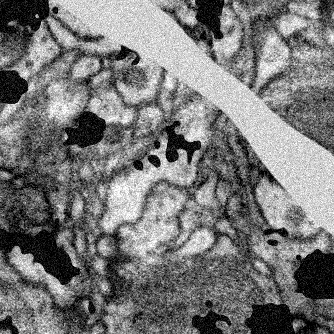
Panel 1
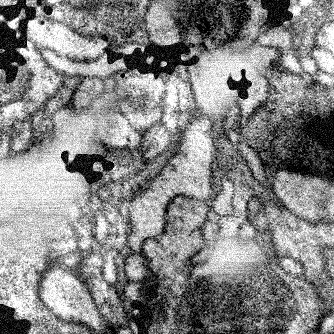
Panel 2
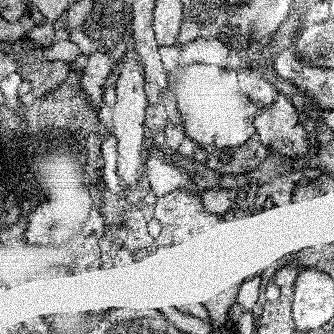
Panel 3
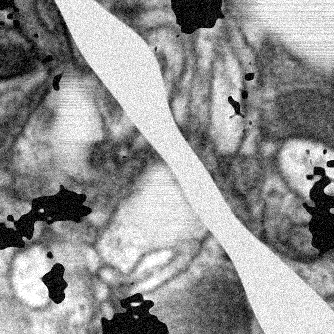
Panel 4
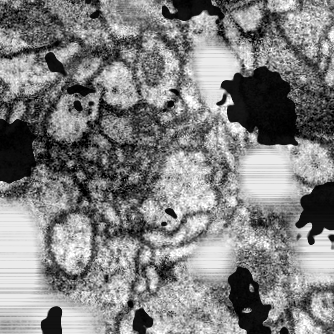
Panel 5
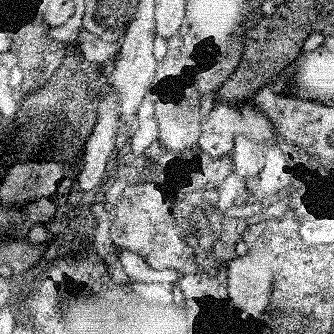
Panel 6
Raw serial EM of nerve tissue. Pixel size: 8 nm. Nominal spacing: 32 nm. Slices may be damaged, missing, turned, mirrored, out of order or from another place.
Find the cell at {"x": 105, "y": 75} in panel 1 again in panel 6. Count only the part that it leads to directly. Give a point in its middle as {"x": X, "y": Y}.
{"x": 217, "y": 135}

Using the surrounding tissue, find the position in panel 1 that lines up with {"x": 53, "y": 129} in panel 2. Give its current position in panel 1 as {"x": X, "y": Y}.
{"x": 42, "y": 103}

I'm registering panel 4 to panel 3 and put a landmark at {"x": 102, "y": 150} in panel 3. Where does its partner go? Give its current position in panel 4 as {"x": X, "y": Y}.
{"x": 261, "y": 114}

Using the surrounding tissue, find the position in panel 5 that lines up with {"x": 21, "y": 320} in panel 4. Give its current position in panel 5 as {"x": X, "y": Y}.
{"x": 59, "y": 289}

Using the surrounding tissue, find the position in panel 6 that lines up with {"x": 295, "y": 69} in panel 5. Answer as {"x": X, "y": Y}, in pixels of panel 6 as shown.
{"x": 44, "y": 97}

